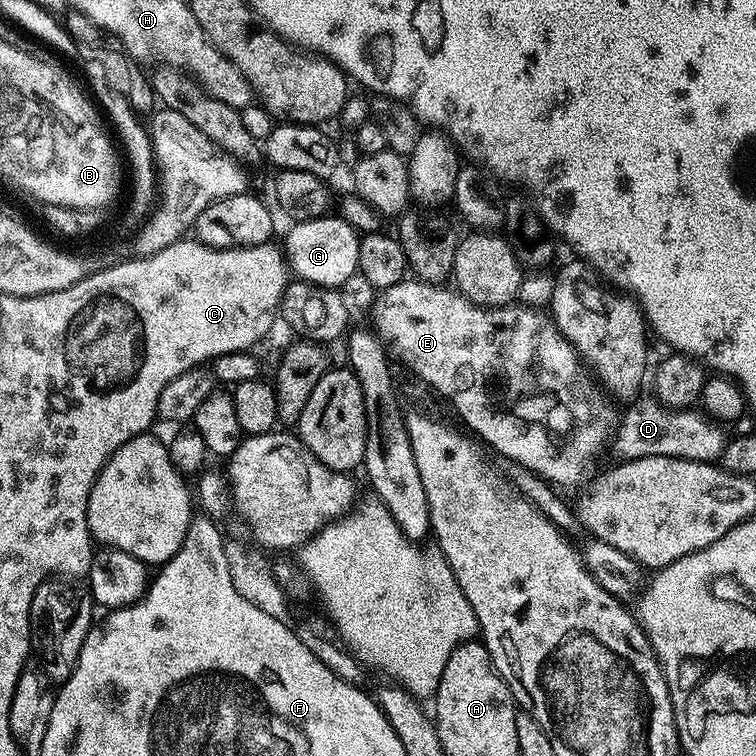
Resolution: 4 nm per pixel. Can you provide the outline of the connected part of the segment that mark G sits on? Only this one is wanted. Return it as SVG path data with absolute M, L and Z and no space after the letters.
M325 214L313 220L301 220L291 225L292 229L284 236L282 253L286 261L286 267L297 280L305 280L311 284L317 284L323 288L343 289L343 284L353 275L357 275L359 244L361 233L357 232L352 225L344 221L343 215Z

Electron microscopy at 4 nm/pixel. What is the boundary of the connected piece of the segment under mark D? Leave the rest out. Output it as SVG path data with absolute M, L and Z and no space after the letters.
M637 399L631 403L612 440L612 450L619 461L637 460L644 457L681 457L683 460L713 463L719 459L726 443L720 430L705 415L689 409L665 408L658 400Z

